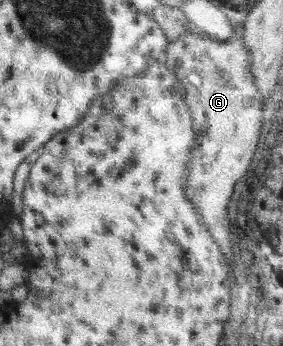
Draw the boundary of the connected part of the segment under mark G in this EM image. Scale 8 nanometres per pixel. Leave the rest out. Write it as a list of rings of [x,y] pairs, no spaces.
[[[187,31],[168,44],[163,61],[183,88],[185,106],[194,122],[196,143],[192,148],[189,180],[185,196],[193,203],[211,236],[223,252],[231,252],[227,204],[235,182],[247,172],[261,136],[261,94],[251,76],[251,56],[240,31],[229,40],[211,39]]]

